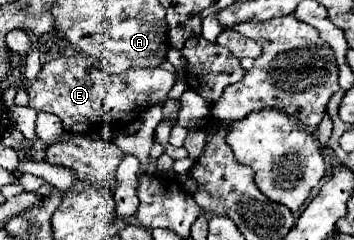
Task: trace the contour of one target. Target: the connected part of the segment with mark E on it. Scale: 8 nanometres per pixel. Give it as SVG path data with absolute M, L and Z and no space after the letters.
M71 56L47 62L27 88L27 94L29 106L37 112L59 116L65 132L93 136L105 130L125 130L125 126L141 118L143 110L164 101L174 83L175 75L163 68L135 68L123 74L109 74L93 56Z

